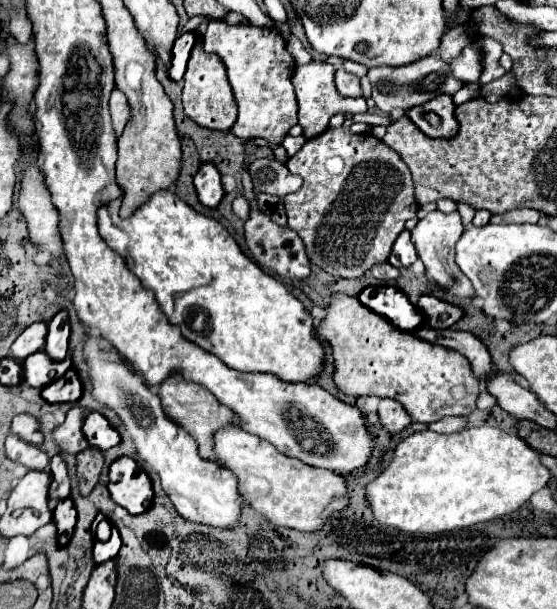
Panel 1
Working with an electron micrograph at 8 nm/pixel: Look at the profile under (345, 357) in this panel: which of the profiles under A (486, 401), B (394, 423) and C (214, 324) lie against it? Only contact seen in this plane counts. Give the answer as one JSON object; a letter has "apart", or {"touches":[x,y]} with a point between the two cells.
{"A":{"touches":[478,394]},"B":{"touches":[400,404]},"C":{"touches":[316,335]}}

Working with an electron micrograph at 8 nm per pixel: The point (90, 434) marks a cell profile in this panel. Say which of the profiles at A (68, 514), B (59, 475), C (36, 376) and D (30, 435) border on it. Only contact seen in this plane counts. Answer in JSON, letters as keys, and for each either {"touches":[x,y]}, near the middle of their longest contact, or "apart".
{"A":"apart","B":"apart","C":"apart","D":"apart"}

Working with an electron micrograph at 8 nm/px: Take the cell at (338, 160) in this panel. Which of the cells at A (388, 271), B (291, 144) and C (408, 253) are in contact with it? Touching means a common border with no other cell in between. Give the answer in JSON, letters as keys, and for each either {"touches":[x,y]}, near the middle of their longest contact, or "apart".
{"A":{"touches":[377,264]},"B":{"touches":[299,148]},"C":{"touches":[393,244]}}

